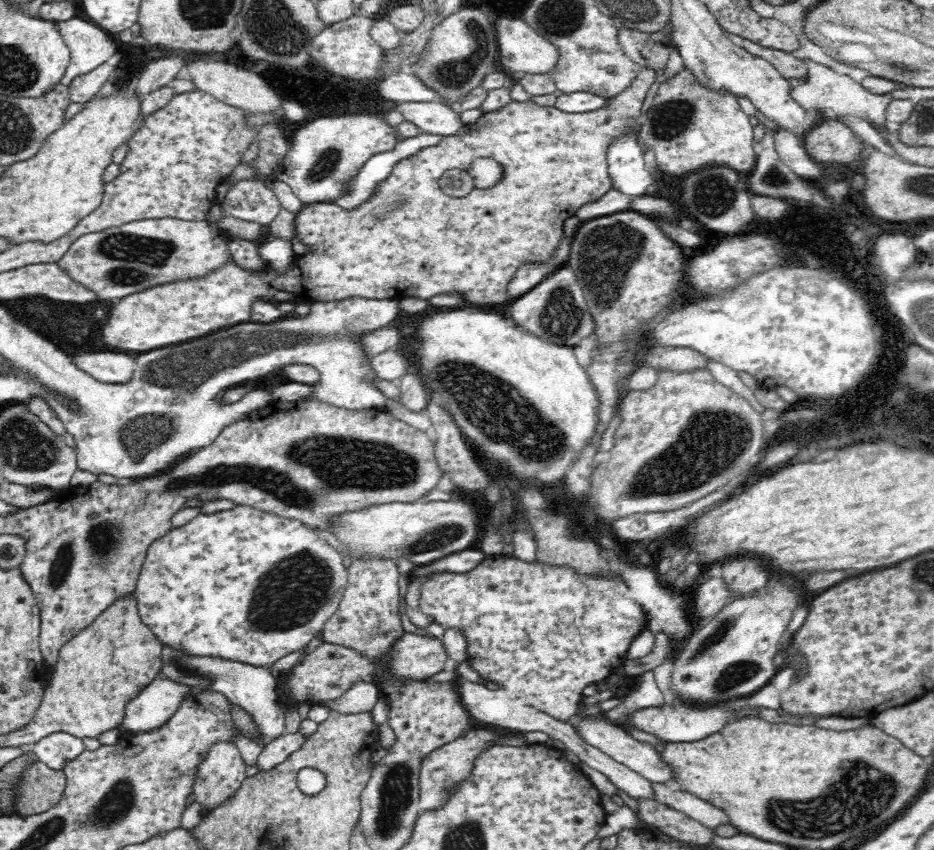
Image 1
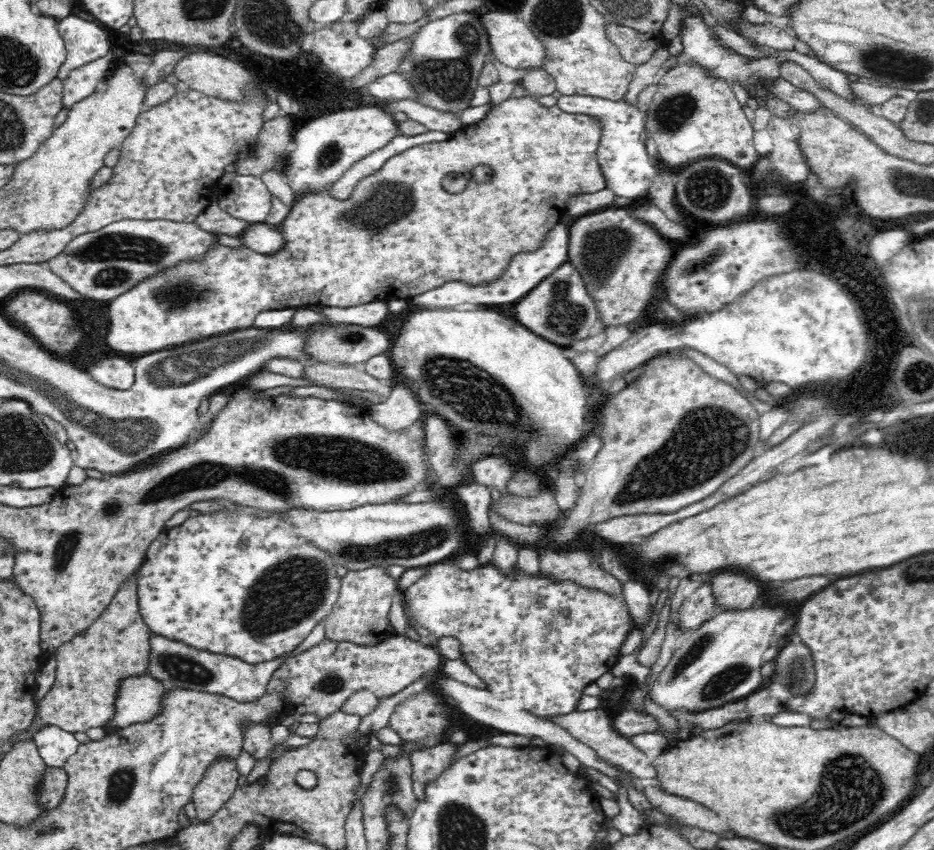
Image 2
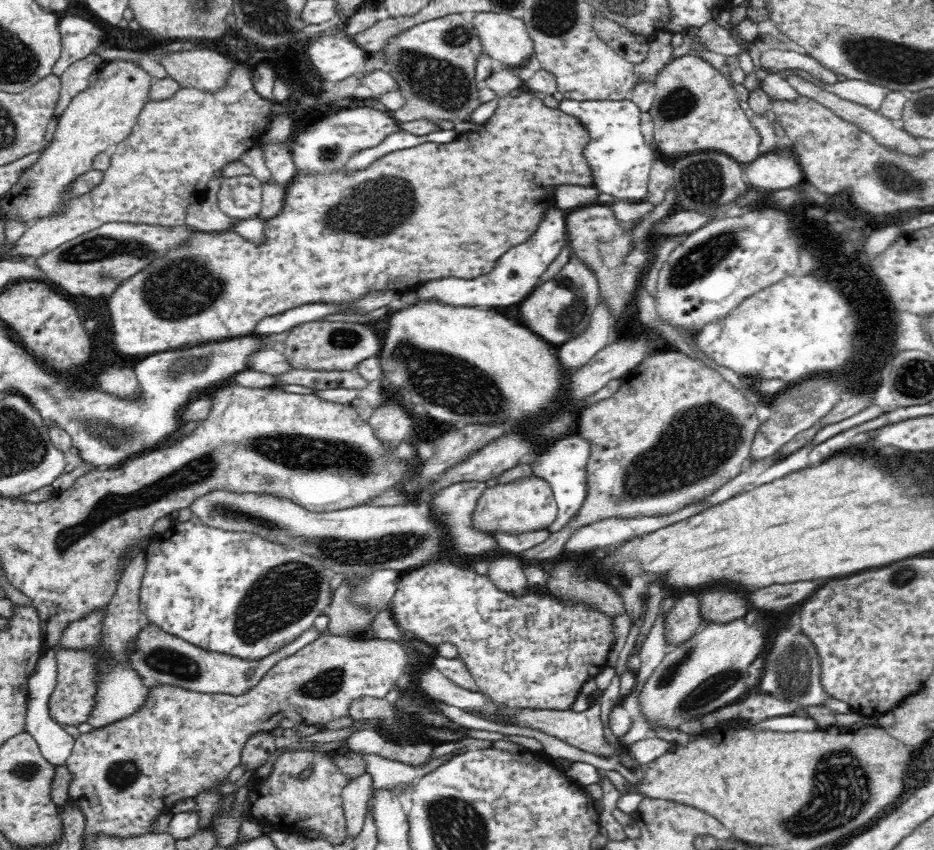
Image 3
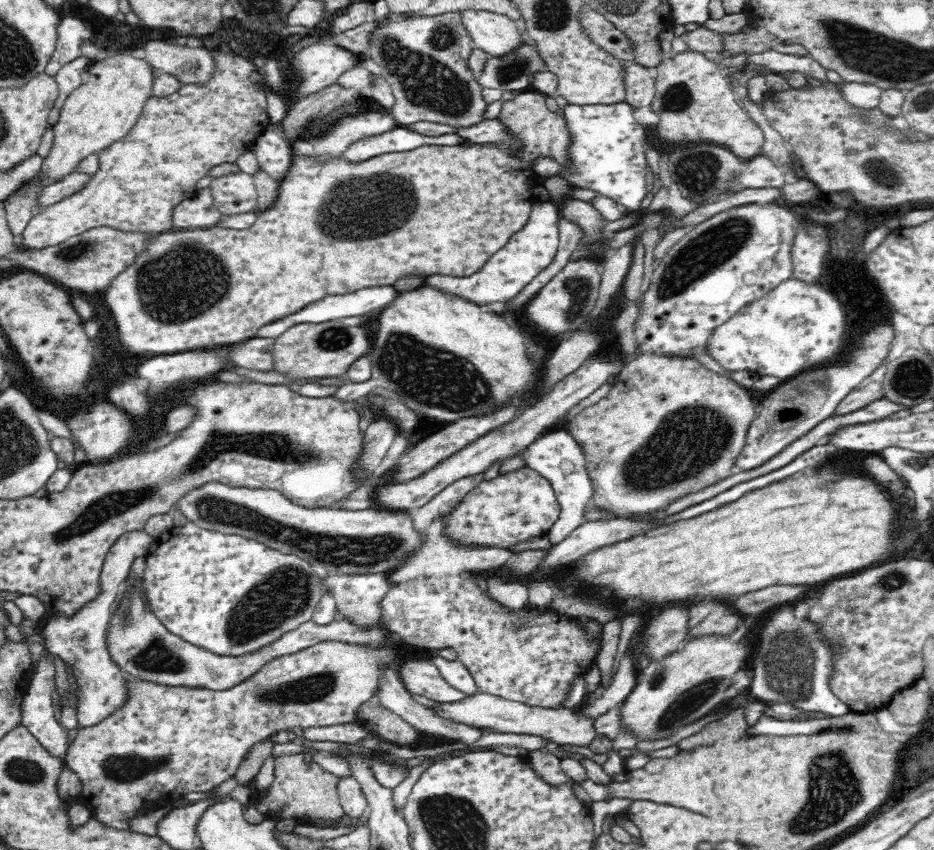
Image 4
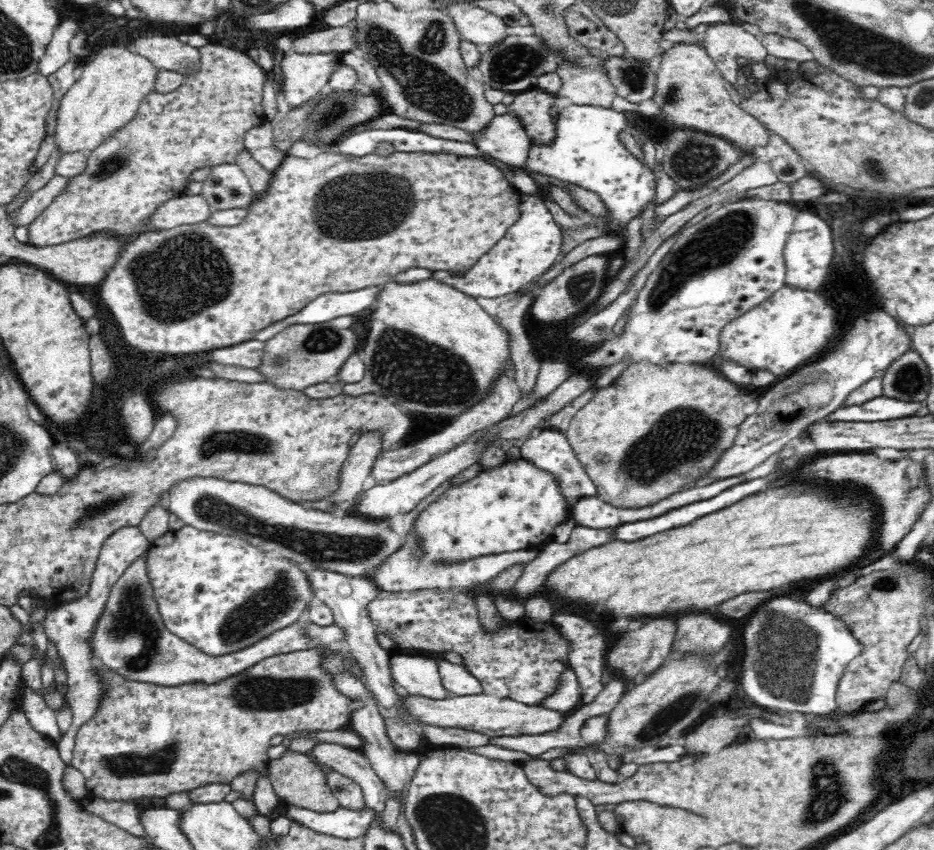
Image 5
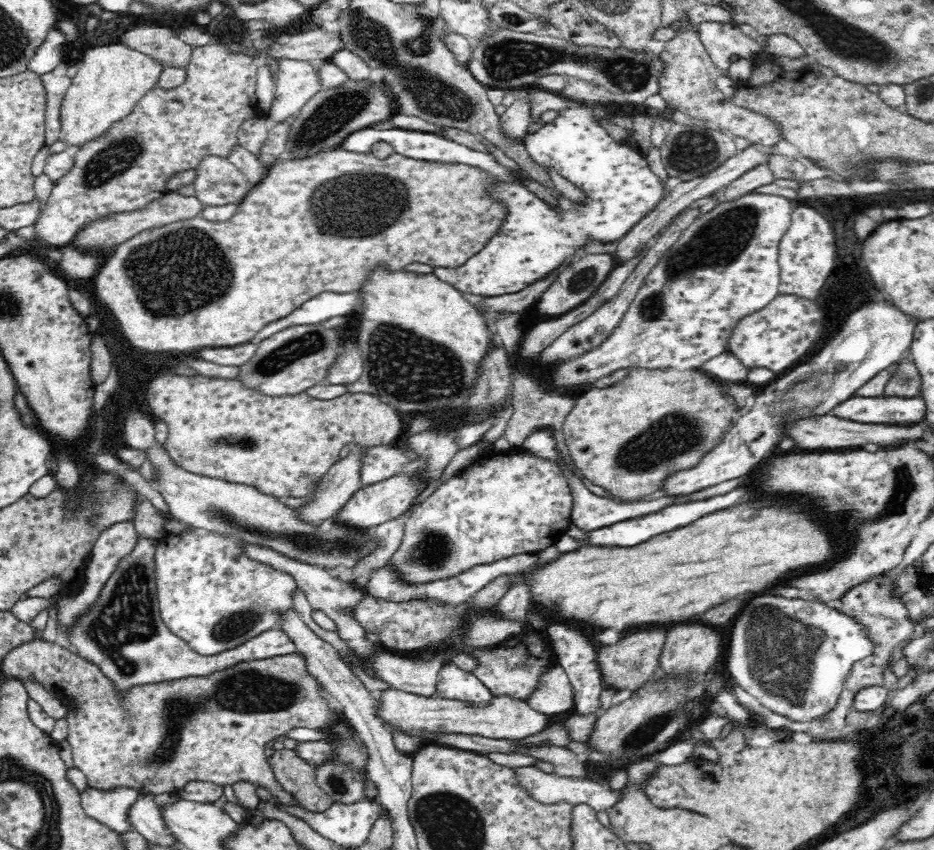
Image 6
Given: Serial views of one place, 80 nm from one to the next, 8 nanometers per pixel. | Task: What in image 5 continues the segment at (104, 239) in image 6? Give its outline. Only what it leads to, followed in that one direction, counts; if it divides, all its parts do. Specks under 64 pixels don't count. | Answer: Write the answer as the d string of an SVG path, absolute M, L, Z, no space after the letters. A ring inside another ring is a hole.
M202 193L184 194L162 203L149 218L149 224L156 231L171 229L175 226L193 225L207 222L213 212L214 209Z

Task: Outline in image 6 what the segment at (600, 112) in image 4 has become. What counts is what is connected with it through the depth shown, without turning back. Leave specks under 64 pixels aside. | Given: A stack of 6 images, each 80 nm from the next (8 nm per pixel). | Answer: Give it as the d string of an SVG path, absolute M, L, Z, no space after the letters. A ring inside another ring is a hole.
M578 104L565 108L549 123L525 138L525 149L532 160L546 170L552 169L587 194L587 203L580 206L583 215L570 210L552 210L523 185L500 181L494 196L508 206L508 218L496 238L460 268L432 268L413 263L403 272L434 274L439 280L454 285L461 293L492 298L512 294L541 280L588 242L590 236L602 244L614 243L647 216L666 197L664 184L652 173L646 158L634 147L622 145L610 136L604 123L612 118L600 116L591 105Z

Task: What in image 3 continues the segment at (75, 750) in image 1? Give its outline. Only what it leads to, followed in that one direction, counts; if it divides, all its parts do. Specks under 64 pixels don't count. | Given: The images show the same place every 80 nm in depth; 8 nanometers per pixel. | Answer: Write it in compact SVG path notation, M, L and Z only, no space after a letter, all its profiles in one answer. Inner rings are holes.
M44 649L39 656L34 672L29 678L29 693L27 696L28 722L26 722L26 731L34 737L41 754L45 760L52 765L62 766L72 756L76 739L64 731L63 727L58 725L48 712L48 698L56 686L58 676L57 660L55 649Z

